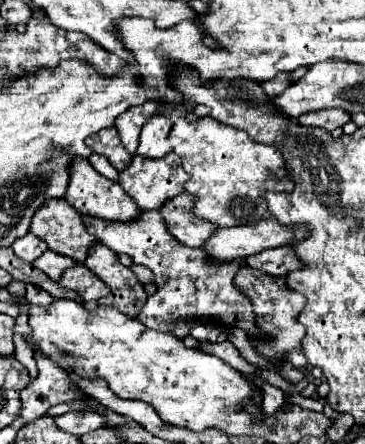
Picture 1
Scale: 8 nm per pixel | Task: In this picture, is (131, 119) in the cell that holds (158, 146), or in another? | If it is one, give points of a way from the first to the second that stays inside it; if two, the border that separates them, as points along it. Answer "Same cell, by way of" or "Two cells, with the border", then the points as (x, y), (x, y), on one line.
Two cells, with the border (135, 155), (140, 145), (140, 134), (145, 123), (150, 118), (156, 117), (159, 113), (163, 112), (163, 103)

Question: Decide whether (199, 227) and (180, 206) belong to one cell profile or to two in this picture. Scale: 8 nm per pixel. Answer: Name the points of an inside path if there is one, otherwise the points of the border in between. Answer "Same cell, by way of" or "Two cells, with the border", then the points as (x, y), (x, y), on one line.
Same cell, by way of (199, 226)

